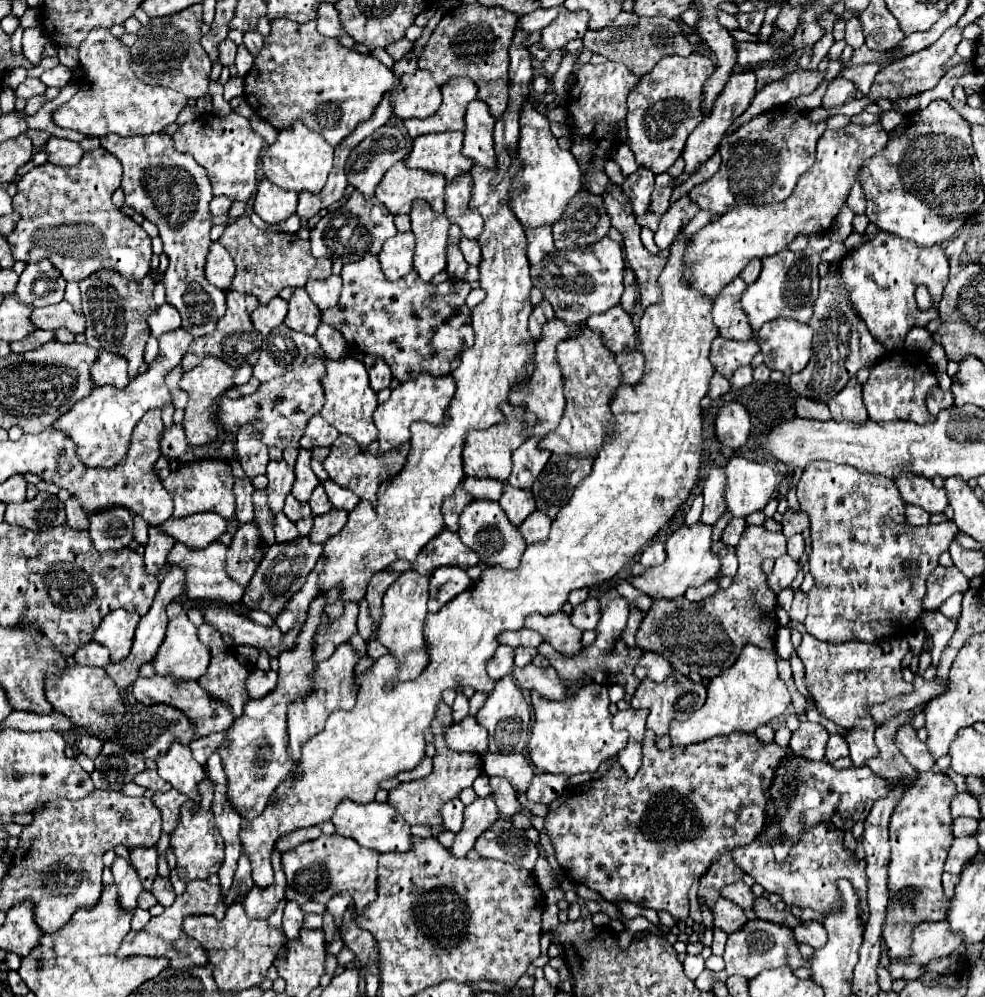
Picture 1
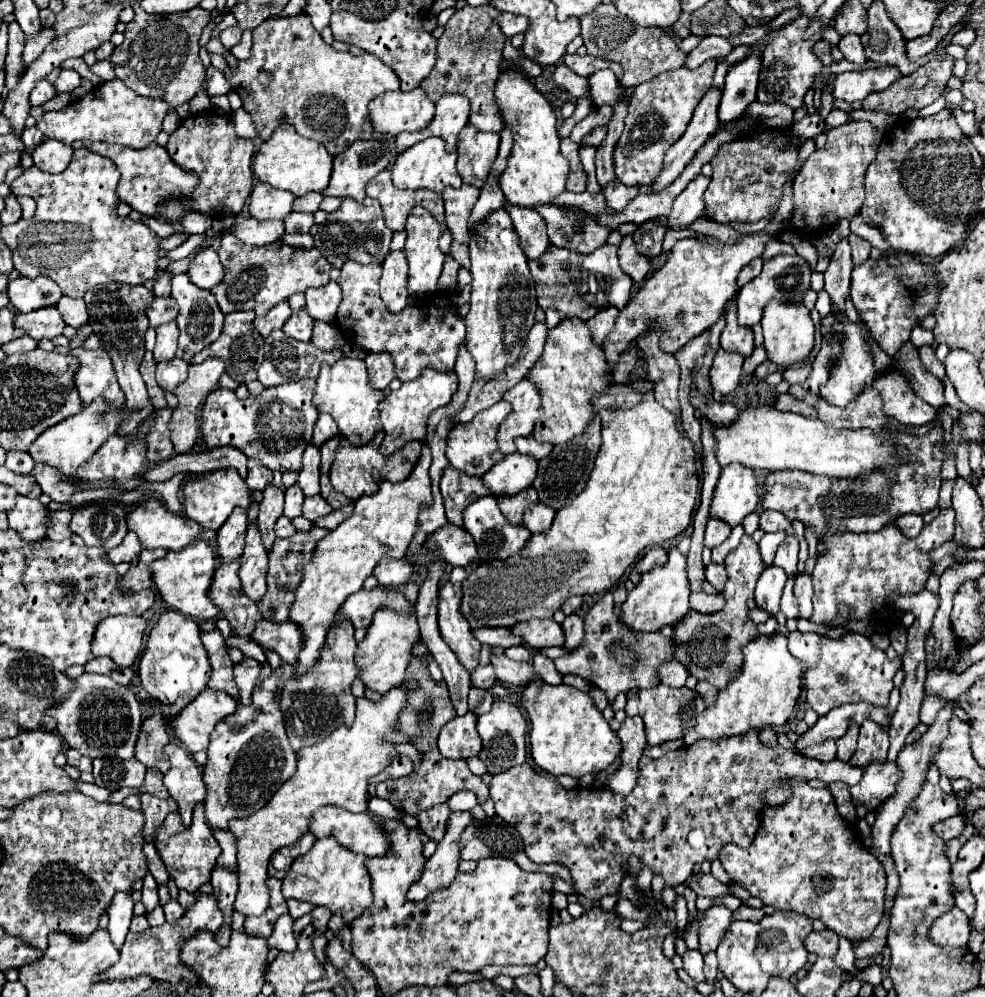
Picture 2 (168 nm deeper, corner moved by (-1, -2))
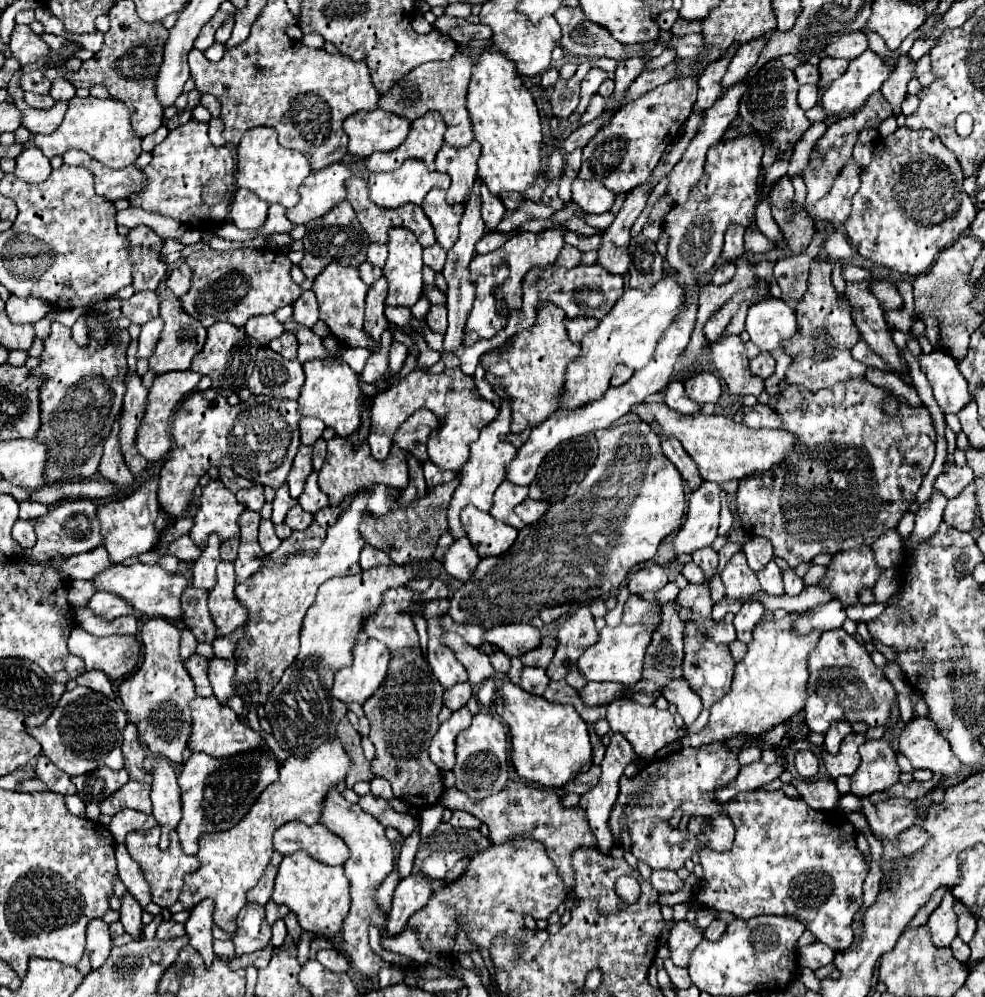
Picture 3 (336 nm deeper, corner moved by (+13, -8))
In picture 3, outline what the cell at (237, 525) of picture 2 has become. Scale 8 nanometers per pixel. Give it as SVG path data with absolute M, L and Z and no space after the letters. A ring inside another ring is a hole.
M212 534L210 540L208 540L208 546L202 552L202 556L194 562L192 586L210 592L214 588L214 582L216 582L218 562L220 562L220 544L218 544L218 538Z

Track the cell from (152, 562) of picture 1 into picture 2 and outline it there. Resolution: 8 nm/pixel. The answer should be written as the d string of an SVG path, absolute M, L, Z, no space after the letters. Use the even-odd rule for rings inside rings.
M148 548L144 552L140 552L138 556L138 564L136 568L130 568L122 580L120 580L120 588L122 590L144 590L144 588L152 588L152 576L150 576L150 566L154 564L154 560L160 560L166 556L168 550L164 548Z

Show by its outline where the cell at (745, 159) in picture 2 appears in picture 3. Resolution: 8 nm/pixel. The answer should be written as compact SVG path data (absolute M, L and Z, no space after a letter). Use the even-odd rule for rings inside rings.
M730 226L726 230L726 242L724 242L724 250L722 250L722 258L734 262L736 258L740 258L744 254L744 226Z

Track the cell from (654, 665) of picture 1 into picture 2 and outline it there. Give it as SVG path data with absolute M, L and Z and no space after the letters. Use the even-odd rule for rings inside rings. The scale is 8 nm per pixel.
M676 658L660 664L660 668L658 668L658 678L666 686L684 686L688 676L690 674L686 672L686 668Z

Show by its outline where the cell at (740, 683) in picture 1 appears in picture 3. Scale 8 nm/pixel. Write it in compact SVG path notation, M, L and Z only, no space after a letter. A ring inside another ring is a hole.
M798 612L786 614L782 620L758 622L746 658L736 664L730 692L710 708L710 720L706 728L702 728L698 734L688 734L680 740L684 746L698 748L712 742L724 742L742 732L760 734L802 710L806 702L806 682L810 676L806 668L806 658L810 650L818 644L822 632L812 630L806 636L796 634L796 620Z

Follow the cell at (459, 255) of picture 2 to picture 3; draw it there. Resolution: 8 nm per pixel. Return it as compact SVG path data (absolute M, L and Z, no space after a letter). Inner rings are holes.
M434 244L430 248L424 248L422 258L424 258L424 264L430 266L434 272L442 272L444 262L446 262L446 250L442 250L442 246Z

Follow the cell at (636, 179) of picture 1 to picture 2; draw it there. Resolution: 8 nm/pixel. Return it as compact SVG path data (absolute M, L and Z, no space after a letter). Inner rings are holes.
M614 180L612 184L608 184L608 190L604 190L606 196L606 204L610 208L614 208L616 212L620 212L622 208L628 206L630 200L634 200L638 196L640 186L626 186L620 180Z

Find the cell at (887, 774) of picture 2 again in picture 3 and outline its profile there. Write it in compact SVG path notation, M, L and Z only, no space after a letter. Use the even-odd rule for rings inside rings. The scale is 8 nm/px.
M870 740L860 746L862 762L852 776L854 796L872 796L898 782L900 766L896 762L896 752L886 740Z

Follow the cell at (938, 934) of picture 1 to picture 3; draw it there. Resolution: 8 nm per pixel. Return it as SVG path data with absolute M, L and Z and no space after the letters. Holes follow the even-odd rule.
M948 892L940 906L930 914L928 928L932 934L932 942L938 948L950 946L950 942L956 938L956 914L954 914L954 896Z

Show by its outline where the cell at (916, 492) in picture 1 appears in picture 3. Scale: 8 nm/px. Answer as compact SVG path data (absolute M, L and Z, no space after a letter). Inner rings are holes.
M854 380L854 382L840 382L834 388L826 388L826 390L818 390L818 392L810 392L804 386L786 386L780 392L778 404L774 406L774 410L778 410L780 418L782 418L782 430L794 434L798 438L798 442L794 442L794 450L790 450L790 458L786 458L786 462L782 462L782 466L774 466L774 470L768 470L766 474L750 474L750 478L744 478L738 486L738 516L742 520L742 526L750 532L750 534L758 534L764 536L772 542L774 546L774 556L786 560L792 568L796 568L802 562L810 562L814 556L818 554L838 554L838 552L846 552L846 550L854 550L860 544L870 546L882 532L886 532L888 528L896 528L900 518L908 512L910 504L914 502L914 496L922 484L922 478L928 474L932 462L934 462L934 454L936 454L936 430L932 426L932 418L928 414L926 408L922 406L910 406L906 404L906 400L896 398L898 402L898 410L896 414L886 414L882 410L882 404L886 402L886 398L894 396L892 392L888 392L886 388L878 388L872 386L868 380Z

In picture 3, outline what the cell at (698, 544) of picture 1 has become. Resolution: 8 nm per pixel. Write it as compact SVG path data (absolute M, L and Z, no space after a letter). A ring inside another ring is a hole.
M620 624L618 628L604 628L600 632L600 640L578 658L578 670L586 680L618 682L624 686L634 686L640 680L644 652L646 646L650 644L650 638L652 634L642 624L636 626Z

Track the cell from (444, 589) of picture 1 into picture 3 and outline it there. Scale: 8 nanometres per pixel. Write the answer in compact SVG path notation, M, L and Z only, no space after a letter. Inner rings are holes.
M434 616L428 620L428 662L434 670L434 676L438 678L438 682L444 686L444 690L448 690L454 684L466 682L468 674L464 670L464 666L456 660L456 656L452 654L452 650L448 650L440 638L442 638L444 628L440 626L440 618Z

